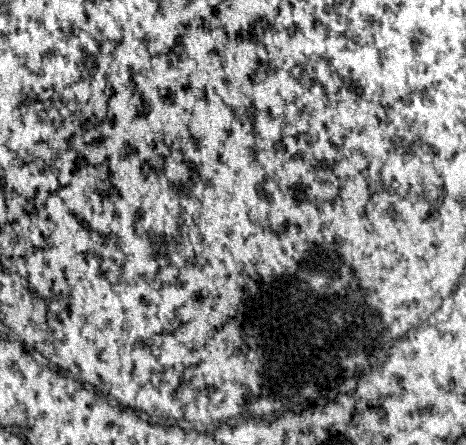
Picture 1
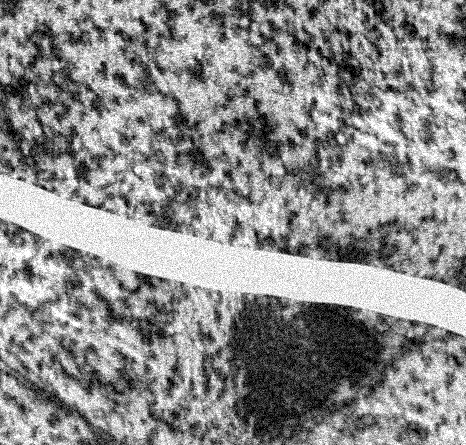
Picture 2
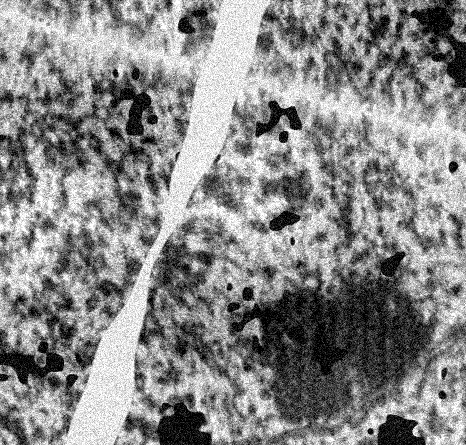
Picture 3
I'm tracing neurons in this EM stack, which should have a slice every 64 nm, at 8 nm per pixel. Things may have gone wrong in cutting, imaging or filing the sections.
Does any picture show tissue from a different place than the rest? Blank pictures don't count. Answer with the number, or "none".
none

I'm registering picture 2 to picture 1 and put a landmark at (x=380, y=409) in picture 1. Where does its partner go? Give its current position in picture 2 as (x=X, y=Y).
(x=375, y=427)

